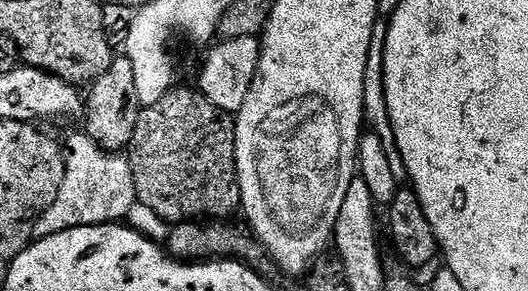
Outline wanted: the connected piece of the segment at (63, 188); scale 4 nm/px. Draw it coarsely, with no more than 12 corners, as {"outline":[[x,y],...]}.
{"outline":[[86,133],[63,140],[36,239],[127,220],[132,165]]}

